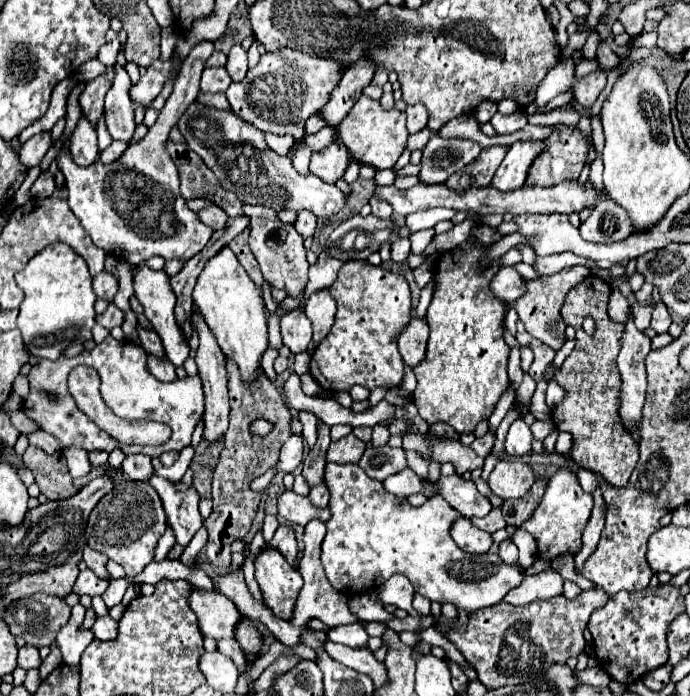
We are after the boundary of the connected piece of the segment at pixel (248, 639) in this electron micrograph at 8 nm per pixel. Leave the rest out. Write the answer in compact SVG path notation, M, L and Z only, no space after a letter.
M243 618L241 624L237 626L237 640L239 640L241 648L245 648L245 650L249 652L249 660L255 662L257 652L259 652L259 648L261 648L261 636L259 636L259 632L257 632L245 618Z

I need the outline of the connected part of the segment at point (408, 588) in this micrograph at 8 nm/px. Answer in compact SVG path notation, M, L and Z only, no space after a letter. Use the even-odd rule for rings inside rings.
M401 574L391 576L389 580L385 580L385 584L379 590L379 600L381 604L393 604L397 608L407 610L411 616L420 618L421 615L413 610L413 586L409 584L409 580Z

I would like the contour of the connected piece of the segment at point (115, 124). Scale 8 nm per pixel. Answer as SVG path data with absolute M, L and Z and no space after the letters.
M115 64L115 68L117 68L117 76L105 98L107 128L113 136L113 140L123 140L129 144L135 134L133 108L131 108L131 98L129 98L131 78L123 66Z

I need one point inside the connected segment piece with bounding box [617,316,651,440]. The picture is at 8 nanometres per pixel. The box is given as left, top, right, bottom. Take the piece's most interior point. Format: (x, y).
(634, 345)

